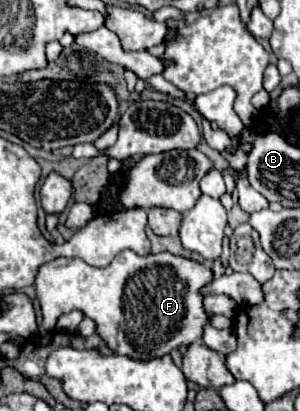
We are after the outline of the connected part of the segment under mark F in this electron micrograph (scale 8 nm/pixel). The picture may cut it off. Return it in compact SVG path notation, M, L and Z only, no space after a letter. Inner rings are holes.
M123 250L107 268L93 268L79 258L57 258L43 264L35 278L37 298L43 312L41 332L51 332L61 314L81 310L85 318L95 322L97 336L113 354L143 362L145 358L163 358L173 350L183 350L193 342L203 340L203 326L211 324L211 314L203 304L203 286L211 282L211 268L169 252L137 256L131 250ZM129 278L133 278L131 306L127 304L125 296Z

